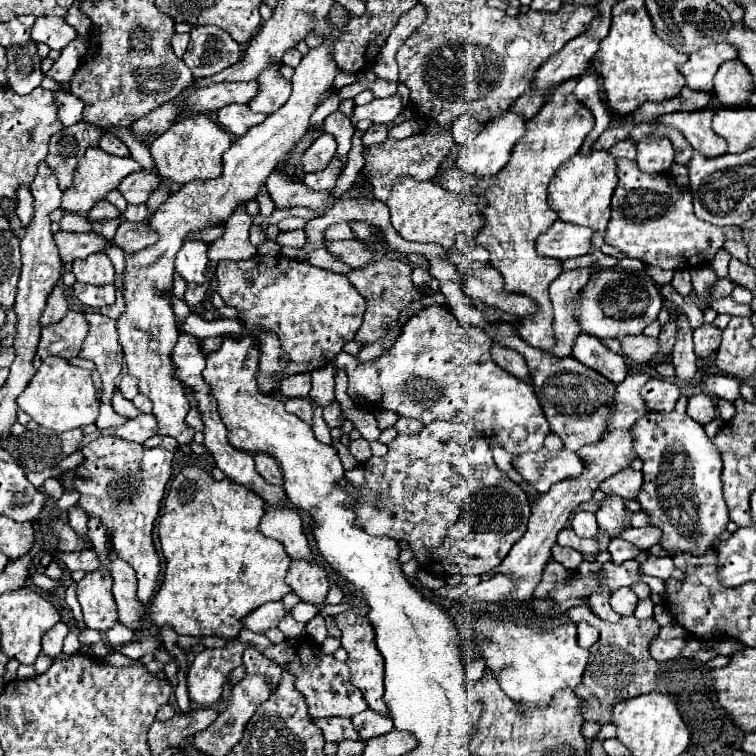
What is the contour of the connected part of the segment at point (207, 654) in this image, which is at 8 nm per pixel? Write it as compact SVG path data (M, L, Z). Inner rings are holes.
M230 641L224 647L204 649L196 655L188 669L188 693L196 707L212 707L222 697L222 687L228 673L232 673L248 649L248 643Z

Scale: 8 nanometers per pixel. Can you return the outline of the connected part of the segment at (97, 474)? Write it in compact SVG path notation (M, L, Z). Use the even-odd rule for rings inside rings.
M100 437L88 443L82 453L84 463L62 475L62 487L78 491L78 505L88 513L88 517L98 517L102 525L112 531L110 541L114 551L136 571L136 597L142 605L148 605L160 573L160 559L152 543L152 529L166 485L172 477L174 453L164 447L144 449L142 445L130 445L130 441L116 437Z

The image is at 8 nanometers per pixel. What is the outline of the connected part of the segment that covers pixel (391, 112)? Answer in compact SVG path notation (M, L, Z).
M396 95L396 97L388 97L388 99L374 99L368 105L356 107L352 119L354 121L370 119L374 123L388 123L388 121L396 119L400 111L402 111L402 101Z

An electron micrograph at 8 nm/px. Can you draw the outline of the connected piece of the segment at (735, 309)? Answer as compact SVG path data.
M722 297L722 299L716 299L716 301L712 301L710 305L708 305L712 311L716 311L718 315L720 313L726 313L726 315L730 315L730 317L736 317L736 315L752 315L752 311L750 311L750 305L740 305L740 303L736 303L732 297Z

